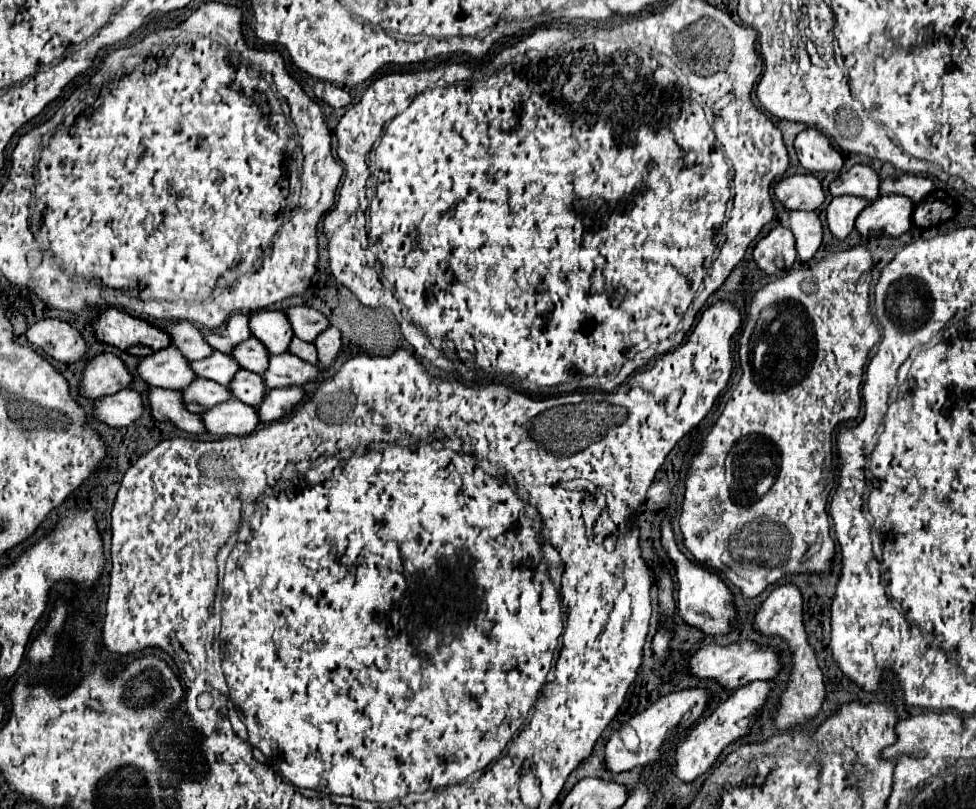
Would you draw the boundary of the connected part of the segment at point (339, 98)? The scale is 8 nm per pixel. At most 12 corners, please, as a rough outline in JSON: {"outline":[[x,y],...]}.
{"outline":[[318,82],[314,94],[334,108],[350,104],[350,94],[330,82]]}

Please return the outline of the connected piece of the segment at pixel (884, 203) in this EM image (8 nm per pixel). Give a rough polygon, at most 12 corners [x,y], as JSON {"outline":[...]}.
{"outline":[[880,196],[856,220],[856,230],[898,238],[910,230],[914,202]]}

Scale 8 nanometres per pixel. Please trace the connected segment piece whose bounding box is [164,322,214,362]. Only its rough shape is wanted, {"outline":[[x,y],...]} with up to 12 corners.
{"outline":[[190,322],[164,328],[172,344],[190,360],[214,352]]}

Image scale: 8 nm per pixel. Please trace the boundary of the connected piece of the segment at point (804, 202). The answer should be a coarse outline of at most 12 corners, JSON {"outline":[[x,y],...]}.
{"outline":[[798,174],[778,182],[774,196],[788,210],[818,210],[820,180]]}

